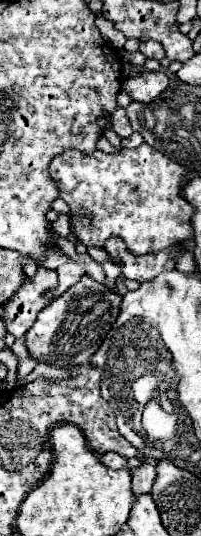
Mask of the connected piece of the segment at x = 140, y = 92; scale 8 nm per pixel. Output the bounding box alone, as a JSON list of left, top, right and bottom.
[122,72,168,102]

